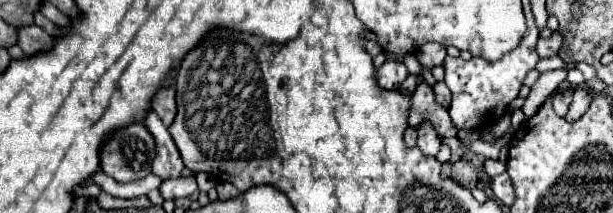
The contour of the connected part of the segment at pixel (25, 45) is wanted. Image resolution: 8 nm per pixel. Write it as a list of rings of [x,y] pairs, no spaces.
[[[36,24],[32,26],[18,26],[18,46],[24,54],[36,54],[36,50],[48,50],[52,46],[52,36],[46,34]]]

